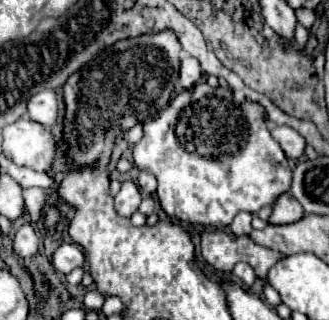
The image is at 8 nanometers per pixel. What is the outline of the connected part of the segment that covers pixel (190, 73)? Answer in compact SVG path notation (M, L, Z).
M181 53L181 67L179 67L179 87L191 89L199 79L203 79L201 65L195 57L189 57L187 53Z

